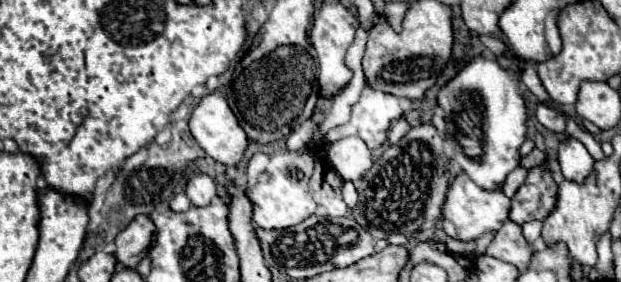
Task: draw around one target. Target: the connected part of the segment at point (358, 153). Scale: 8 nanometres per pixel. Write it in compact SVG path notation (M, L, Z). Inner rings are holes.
M347 136L325 148L327 160L341 174L343 180L359 180L371 168L371 152L357 136Z

